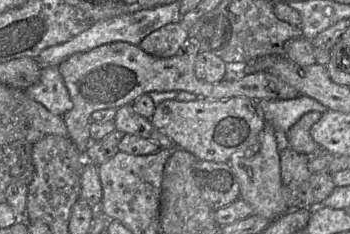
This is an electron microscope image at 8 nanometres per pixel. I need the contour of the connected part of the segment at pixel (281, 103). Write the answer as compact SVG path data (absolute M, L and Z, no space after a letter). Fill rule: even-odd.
M306 95L283 100L264 100L262 108L266 123L269 123L279 135L285 135L291 126L304 114L318 111L324 114L327 109L317 100Z

